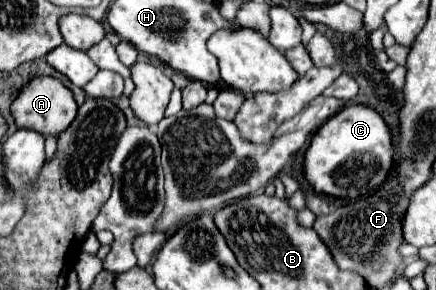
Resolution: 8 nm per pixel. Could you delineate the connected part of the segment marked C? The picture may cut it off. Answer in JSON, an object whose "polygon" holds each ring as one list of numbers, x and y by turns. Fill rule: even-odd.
{"polygon":[[347,104,315,132,305,154,305,178,319,194,361,198,385,182,395,166,393,156,393,132,389,124,371,106]]}

